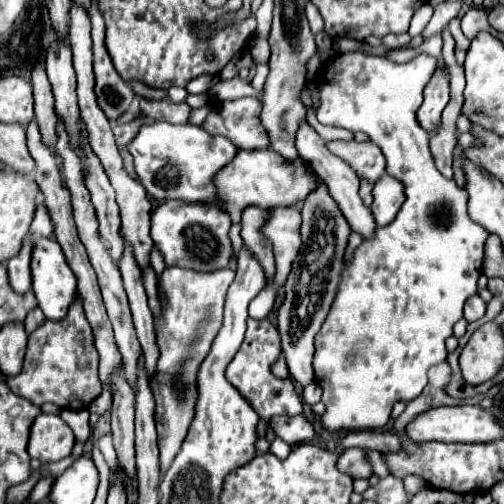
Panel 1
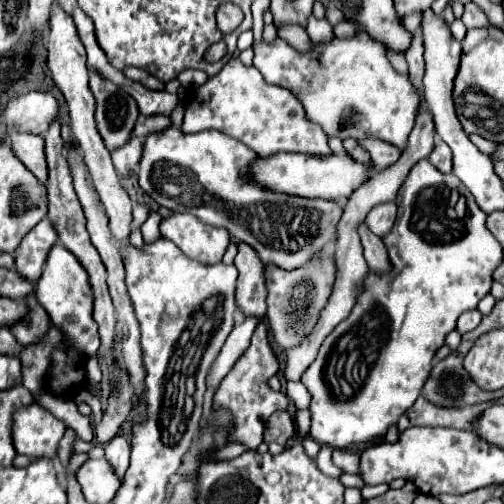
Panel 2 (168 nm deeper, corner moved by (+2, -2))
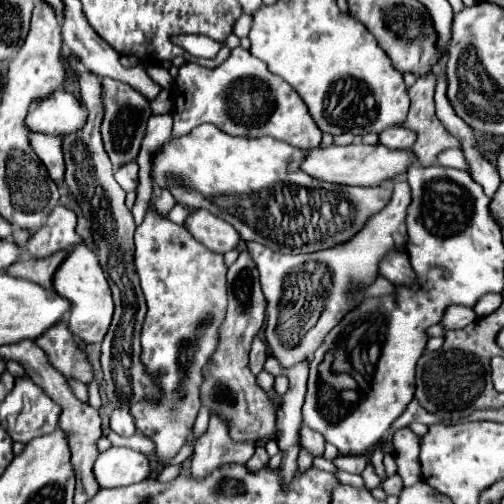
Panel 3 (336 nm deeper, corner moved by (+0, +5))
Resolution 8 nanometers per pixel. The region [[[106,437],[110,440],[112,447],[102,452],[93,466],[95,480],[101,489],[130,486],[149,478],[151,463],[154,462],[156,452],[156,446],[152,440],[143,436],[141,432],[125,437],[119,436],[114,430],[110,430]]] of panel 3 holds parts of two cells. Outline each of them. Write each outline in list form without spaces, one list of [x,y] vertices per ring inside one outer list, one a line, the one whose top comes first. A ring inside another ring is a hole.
[[[110,430],[106,437],[110,440],[112,446],[125,446],[126,448],[132,448],[132,450],[136,450],[136,452],[139,451],[146,454],[146,456],[149,457],[148,460],[154,462],[156,446],[152,440],[143,436],[141,432],[136,432],[130,437],[125,437],[119,436],[114,430]]]
[[[112,446],[96,459],[93,471],[101,489],[114,489],[143,482],[151,473],[151,461],[142,452]]]

